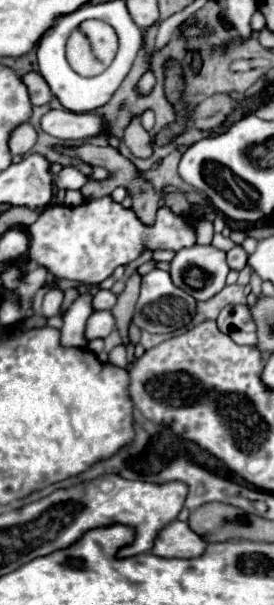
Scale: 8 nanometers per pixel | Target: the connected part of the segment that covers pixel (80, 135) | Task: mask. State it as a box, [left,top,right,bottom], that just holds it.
[42,109,104,139]

